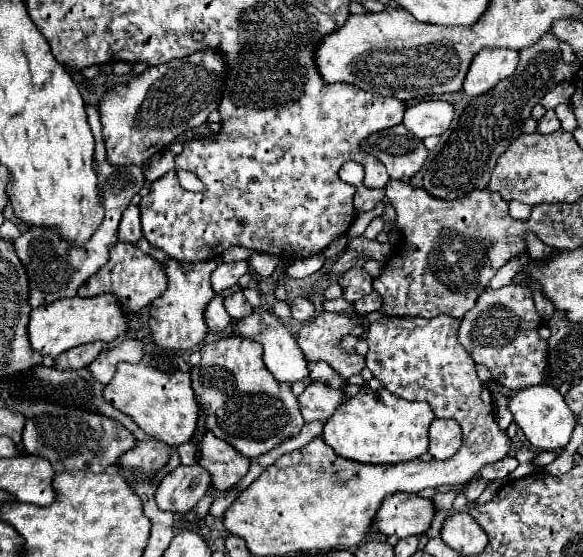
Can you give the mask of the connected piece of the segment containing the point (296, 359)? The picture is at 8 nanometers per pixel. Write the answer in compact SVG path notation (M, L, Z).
M254 311L250 315L246 315L244 319L232 321L230 329L228 329L230 337L242 337L242 339L252 339L256 343L262 345L264 349L264 365L268 367L268 371L278 379L278 381L288 381L294 383L298 379L308 377L308 367L304 361L304 355L296 343L296 339L292 337L292 333L284 327L284 323L278 321L278 317L270 311Z

